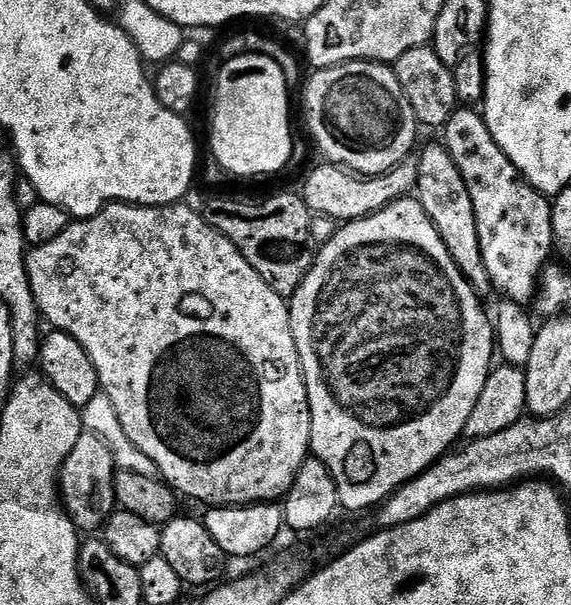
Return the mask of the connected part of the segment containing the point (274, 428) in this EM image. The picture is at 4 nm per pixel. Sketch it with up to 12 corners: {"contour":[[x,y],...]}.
{"contour":[[184,202],[28,252],[182,496],[288,495],[313,422],[289,305]]}

